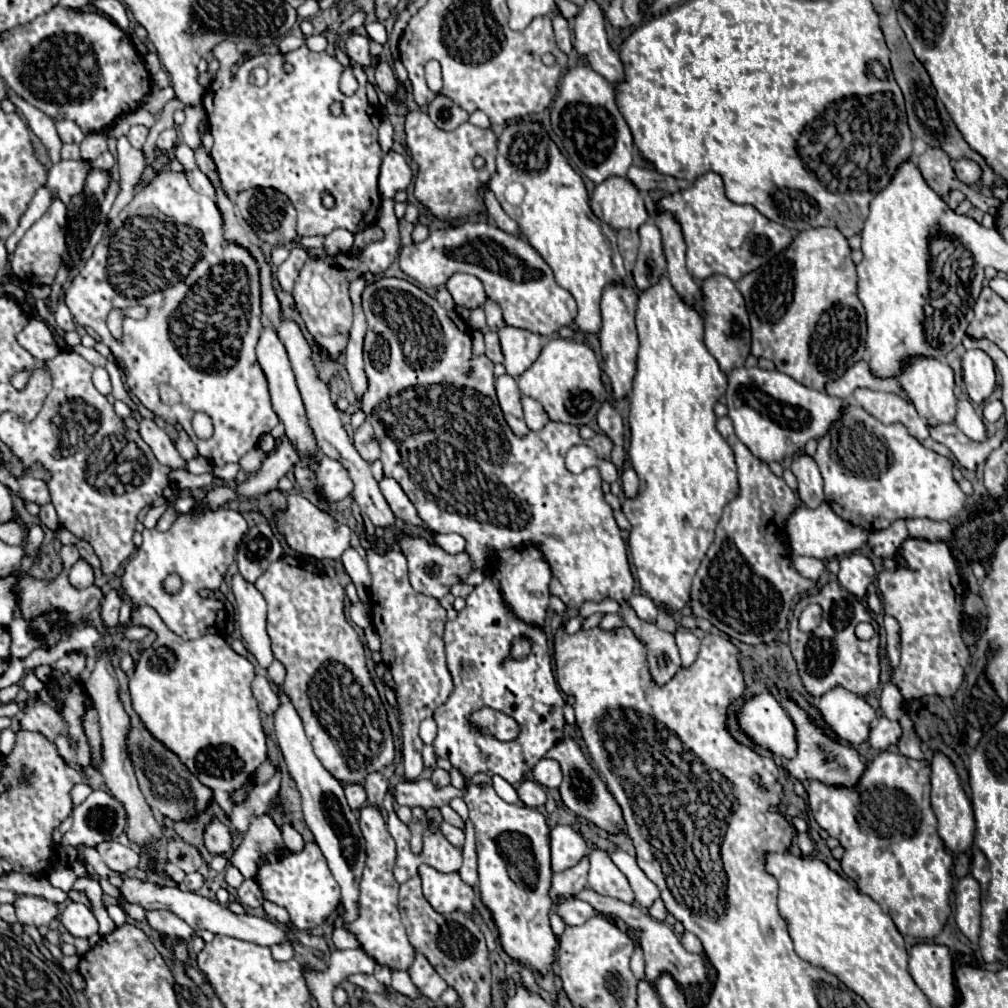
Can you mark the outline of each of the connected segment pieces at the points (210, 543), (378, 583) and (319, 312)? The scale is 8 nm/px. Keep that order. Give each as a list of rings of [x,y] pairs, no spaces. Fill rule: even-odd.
[[[220,508],[216,512],[206,512],[198,518],[178,516],[170,530],[144,530],[144,544],[138,548],[138,554],[128,560],[122,574],[122,590],[132,600],[134,606],[154,608],[164,624],[184,640],[200,638],[208,632],[218,632],[218,624],[224,624],[226,610],[222,600],[212,594],[224,580],[224,572],[234,562],[238,542],[246,532],[246,520],[238,510]],[[168,574],[178,574],[182,580],[180,592],[172,594],[164,590],[164,580]]]
[[[358,526],[362,546],[368,550],[368,570],[372,574],[372,624],[382,640],[382,660],[392,672],[398,698],[398,722],[402,728],[402,758],[406,778],[414,780],[422,770],[422,746],[418,726],[424,718],[430,718],[438,706],[442,706],[454,690],[446,654],[444,654],[444,624],[446,610],[436,598],[416,592],[408,582],[408,566],[401,550],[394,548],[384,554],[376,553],[364,534],[364,526]]]
[[[392,198],[382,200],[376,224],[380,224],[380,228],[384,230],[384,240],[368,244],[364,248],[364,252],[360,252],[360,254],[326,256],[322,248],[308,250],[310,260],[300,270],[294,290],[292,290],[296,310],[300,312],[308,332],[312,334],[314,342],[332,358],[338,358],[338,354],[344,352],[348,334],[350,334],[350,326],[352,326],[352,302],[348,296],[350,282],[366,272],[374,272],[374,274],[386,272],[398,254],[400,232],[398,232],[398,218],[394,216],[394,200]]]

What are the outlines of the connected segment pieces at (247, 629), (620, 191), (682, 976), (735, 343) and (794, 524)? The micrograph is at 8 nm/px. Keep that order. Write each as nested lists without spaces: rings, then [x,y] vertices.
[[[240,574],[232,576],[232,592],[240,610],[240,632],[244,646],[262,668],[268,668],[274,660],[270,650],[270,638],[266,632],[266,602],[254,584],[246,582]]]
[[[606,178],[594,188],[590,198],[590,206],[594,214],[612,228],[628,228],[638,230],[644,222],[650,220],[650,214],[644,204],[644,194],[628,180],[628,178]]]
[[[590,888],[578,892],[574,898],[580,898],[580,900],[584,900],[584,902],[592,904],[592,906],[594,906],[598,912],[602,912],[602,914],[612,914],[612,916],[622,918],[622,922],[624,922],[626,926],[630,926],[630,928],[634,928],[634,930],[640,932],[640,946],[642,946],[642,950],[644,950],[644,960],[646,960],[646,980],[648,980],[650,984],[654,984],[656,978],[662,976],[662,974],[670,974],[680,986],[700,984],[700,982],[706,980],[706,964],[704,964],[704,958],[702,958],[700,954],[688,952],[688,950],[680,944],[678,936],[674,934],[674,930],[672,930],[668,924],[664,924],[664,922],[660,922],[660,920],[654,920],[652,916],[644,914],[644,912],[642,912],[640,908],[636,908],[634,904],[626,904],[626,902],[618,902],[616,898],[600,896],[598,892],[594,892],[594,890],[590,890]]]
[[[710,276],[702,282],[702,310],[704,310],[704,320],[706,320],[706,332],[704,332],[704,342],[708,352],[718,360],[720,370],[724,374],[730,374],[730,370],[744,366],[744,360],[750,354],[750,322],[748,322],[748,312],[744,306],[744,298],[738,292],[736,284],[728,276]]]
[[[822,504],[814,510],[810,510],[806,506],[796,508],[794,514],[790,514],[790,518],[786,520],[786,538],[788,538],[792,556],[812,556],[818,560],[826,560],[832,556],[840,556],[840,554],[858,550],[862,544],[866,544],[868,536],[858,526],[852,526],[850,522],[838,518],[828,504]]]

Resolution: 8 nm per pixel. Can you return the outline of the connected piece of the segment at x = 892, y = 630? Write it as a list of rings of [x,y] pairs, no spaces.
[[[884,616],[884,628],[888,634],[888,660],[890,668],[896,670],[900,662],[900,626],[892,616]]]

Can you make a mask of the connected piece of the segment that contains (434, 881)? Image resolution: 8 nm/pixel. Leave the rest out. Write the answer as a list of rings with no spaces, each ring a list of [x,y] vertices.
[[[420,864],[418,876],[422,880],[424,898],[438,914],[462,912],[474,920],[474,890],[466,882],[462,882],[458,872],[444,874],[428,864]]]

